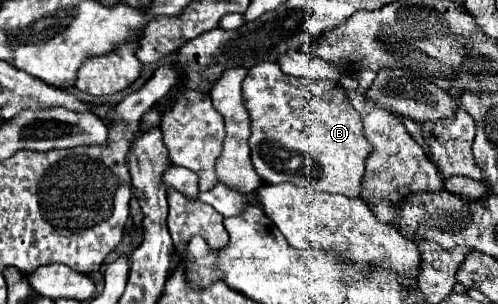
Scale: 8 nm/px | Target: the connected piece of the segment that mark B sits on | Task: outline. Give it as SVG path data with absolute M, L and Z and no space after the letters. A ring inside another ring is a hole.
M262 62L248 70L242 90L252 120L252 164L260 180L266 184L292 182L348 198L360 196L364 164L372 146L340 84L286 76L276 62Z

